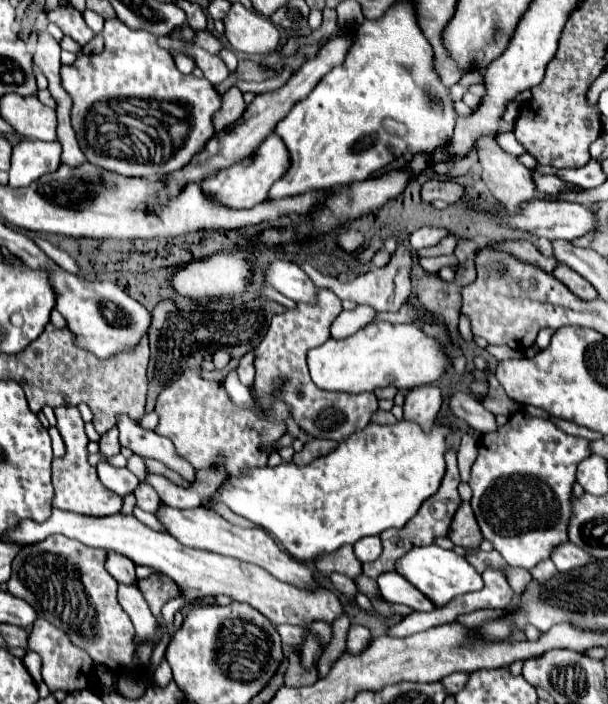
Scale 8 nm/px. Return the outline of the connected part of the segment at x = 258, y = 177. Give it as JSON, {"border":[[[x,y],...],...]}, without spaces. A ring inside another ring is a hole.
{"border":[[[271,133],[261,145],[259,149],[255,151],[253,157],[229,167],[229,169],[223,169],[219,171],[217,177],[213,179],[207,179],[203,181],[203,193],[209,195],[215,203],[223,205],[223,207],[229,207],[229,209],[251,209],[259,203],[263,203],[267,199],[267,191],[269,187],[279,179],[283,177],[283,171],[287,169],[287,163],[289,163],[289,155],[287,155],[287,149],[283,145],[283,141]]]}

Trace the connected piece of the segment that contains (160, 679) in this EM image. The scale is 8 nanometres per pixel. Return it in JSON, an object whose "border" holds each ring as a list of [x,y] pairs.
{"border":[[[163,659],[161,665],[159,665],[157,671],[155,671],[155,683],[161,685],[161,687],[165,687],[171,679],[173,679],[173,677],[171,677],[171,669],[167,667],[167,663],[165,663],[165,659]]]}

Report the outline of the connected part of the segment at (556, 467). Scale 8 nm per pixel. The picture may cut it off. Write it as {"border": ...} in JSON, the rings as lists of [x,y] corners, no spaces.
{"border":[[[527,411],[513,413],[497,433],[487,433],[479,439],[479,457],[471,467],[469,479],[469,485],[473,489],[471,507],[475,511],[483,537],[495,545],[495,549],[511,567],[531,569],[535,567],[535,563],[547,559],[555,545],[567,541],[571,487],[575,483],[577,465],[591,455],[587,443],[587,439],[567,435],[557,429],[553,421],[529,415]]]}

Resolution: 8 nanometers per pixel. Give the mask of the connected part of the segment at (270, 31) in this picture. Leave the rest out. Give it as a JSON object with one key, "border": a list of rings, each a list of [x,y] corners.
{"border":[[[241,3],[231,5],[223,23],[231,49],[241,55],[269,55],[279,49],[281,37],[271,19],[253,9],[245,9]]]}

